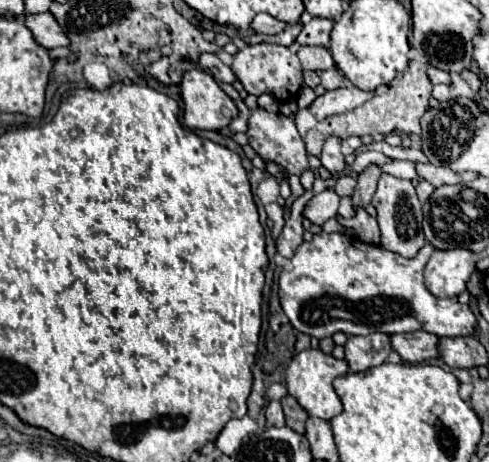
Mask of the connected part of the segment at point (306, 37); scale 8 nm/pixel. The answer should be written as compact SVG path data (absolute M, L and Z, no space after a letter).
M313 18L309 24L303 26L297 42L301 46L329 46L329 34L333 30L333 20L329 18Z

